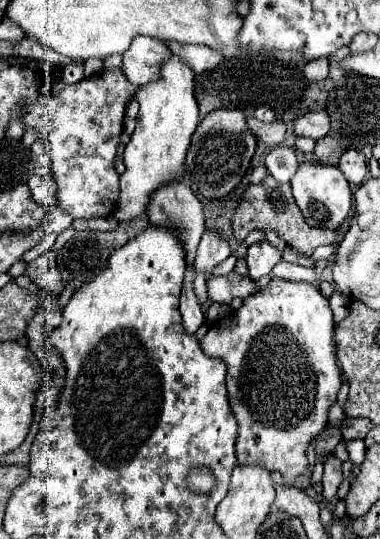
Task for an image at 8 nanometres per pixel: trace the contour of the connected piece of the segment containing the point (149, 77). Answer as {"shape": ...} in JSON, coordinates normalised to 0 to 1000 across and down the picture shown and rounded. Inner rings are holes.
{"shape":[[[355,67],[324,100],[324,134],[355,160],[392,156],[418,145],[418,119],[445,104],[445,89],[408,71]]]}

